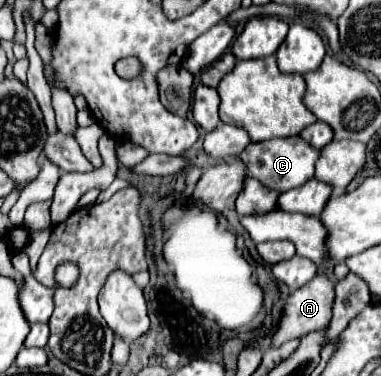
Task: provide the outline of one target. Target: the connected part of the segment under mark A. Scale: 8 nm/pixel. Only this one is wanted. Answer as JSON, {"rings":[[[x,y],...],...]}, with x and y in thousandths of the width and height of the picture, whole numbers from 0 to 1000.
{"rings":[[[845,729],[819,739],[803,761],[772,771],[756,787],[756,798],[751,798],[751,809],[740,819],[740,840],[735,840],[724,883],[714,894],[714,926],[730,926],[756,904],[772,904],[772,899],[787,899],[787,894],[808,888],[808,883],[850,872],[871,846],[871,803],[877,803],[877,755]]]}

